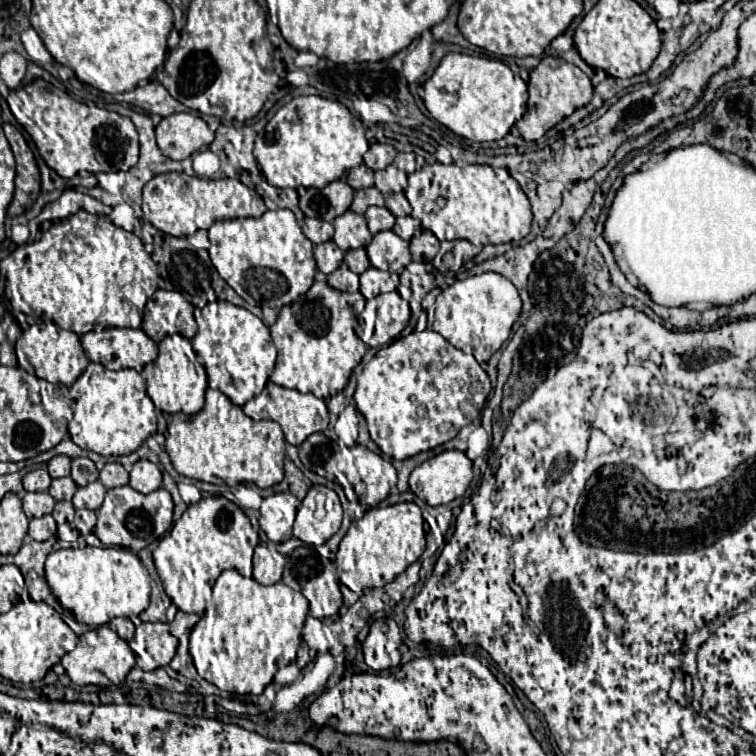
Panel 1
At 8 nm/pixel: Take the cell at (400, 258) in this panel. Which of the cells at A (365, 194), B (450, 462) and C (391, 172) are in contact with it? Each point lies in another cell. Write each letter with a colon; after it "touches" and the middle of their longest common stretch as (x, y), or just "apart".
A: apart
B: apart
C: apart

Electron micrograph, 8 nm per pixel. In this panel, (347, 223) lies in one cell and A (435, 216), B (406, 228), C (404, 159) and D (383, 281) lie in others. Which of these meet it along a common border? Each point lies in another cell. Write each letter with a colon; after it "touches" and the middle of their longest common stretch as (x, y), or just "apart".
A: apart
B: apart
C: apart
D: apart

